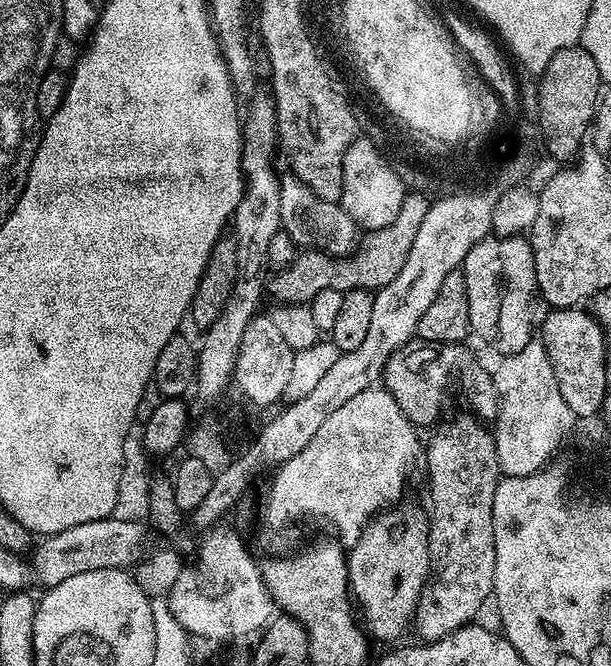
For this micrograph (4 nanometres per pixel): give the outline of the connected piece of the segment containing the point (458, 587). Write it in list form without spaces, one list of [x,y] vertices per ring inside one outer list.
[[[465,414],[465,416],[456,416],[452,421],[449,422],[449,424],[443,424],[444,423],[441,423],[439,427],[435,429],[435,431],[437,430],[437,432],[433,434],[432,441],[430,441],[429,444],[427,441],[426,444],[426,460],[428,456],[428,480],[430,483],[432,483],[432,508],[430,507],[430,523],[428,526],[428,563],[430,567],[428,569],[428,580],[426,583],[424,583],[424,589],[422,590],[422,594],[418,598],[418,606],[416,607],[416,619],[414,621],[414,632],[417,632],[417,634],[420,635],[419,639],[424,642],[441,640],[442,638],[446,638],[450,634],[454,634],[459,630],[459,628],[463,628],[473,623],[473,621],[477,619],[476,611],[478,611],[479,608],[487,602],[487,600],[489,603],[490,597],[493,595],[492,587],[494,586],[494,490],[496,489],[496,483],[498,483],[500,479],[502,479],[500,463],[498,462],[498,458],[496,457],[496,438],[495,435],[493,435],[493,433],[489,431],[489,429],[488,432],[486,429],[484,429],[487,427],[485,427],[485,425],[481,423],[481,421],[477,419],[477,417],[471,414]]]

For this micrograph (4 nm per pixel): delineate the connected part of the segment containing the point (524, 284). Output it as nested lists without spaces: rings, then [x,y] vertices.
[[[489,234],[466,254],[462,271],[472,332],[492,345],[499,355],[522,350],[533,337],[532,307],[538,304],[531,239]]]

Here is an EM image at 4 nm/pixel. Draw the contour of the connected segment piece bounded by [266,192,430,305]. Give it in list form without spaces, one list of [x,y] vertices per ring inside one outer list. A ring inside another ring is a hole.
[[[419,192],[405,195],[402,209],[390,226],[380,227],[376,231],[367,231],[359,241],[352,255],[329,256],[327,252],[301,251],[296,260],[277,271],[268,281],[267,295],[283,304],[311,305],[312,300],[322,290],[349,292],[350,289],[366,288],[375,291],[387,286],[396,278],[412,248],[416,232],[422,224],[430,205],[429,199]]]

